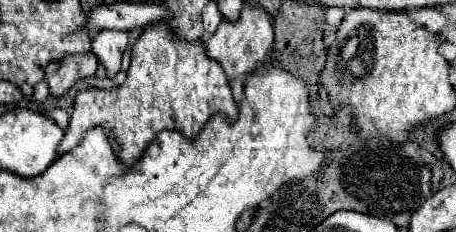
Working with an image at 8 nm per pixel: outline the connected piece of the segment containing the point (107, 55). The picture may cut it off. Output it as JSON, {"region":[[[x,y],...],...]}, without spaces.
{"region":[[[99,30],[93,36],[91,52],[97,56],[99,64],[105,68],[107,78],[113,78],[121,70],[121,56],[129,44],[129,32]]]}

